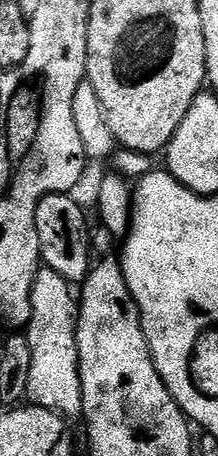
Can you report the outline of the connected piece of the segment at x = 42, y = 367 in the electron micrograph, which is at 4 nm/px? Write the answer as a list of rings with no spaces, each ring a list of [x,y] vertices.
[[[41,267],[32,283],[32,313],[28,319],[26,335],[30,342],[30,386],[27,399],[37,408],[59,412],[65,418],[83,417],[84,399],[80,381],[80,359],[76,345],[76,317],[78,300],[74,295],[73,285],[68,284],[54,270]]]

